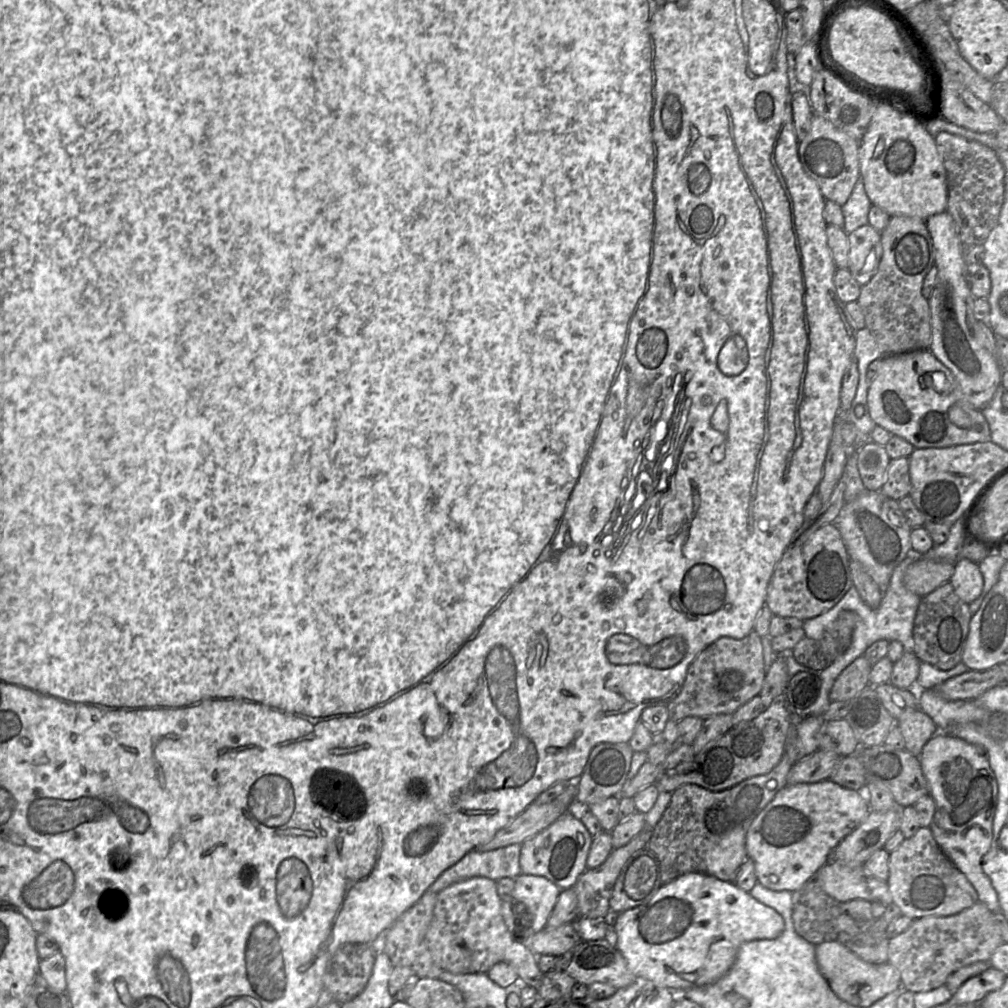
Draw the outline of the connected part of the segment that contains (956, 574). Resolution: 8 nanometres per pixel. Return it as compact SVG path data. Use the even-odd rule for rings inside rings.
M960 558L955 562L949 582L959 598L967 604L980 596L984 585L978 564L966 558Z

